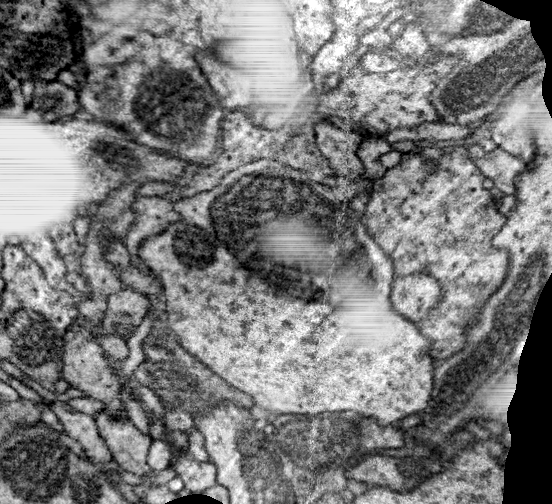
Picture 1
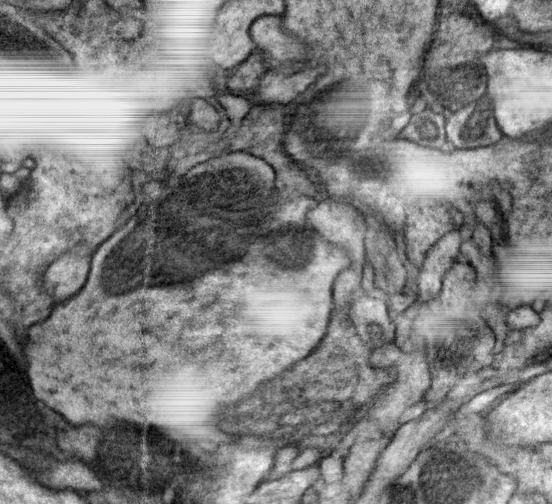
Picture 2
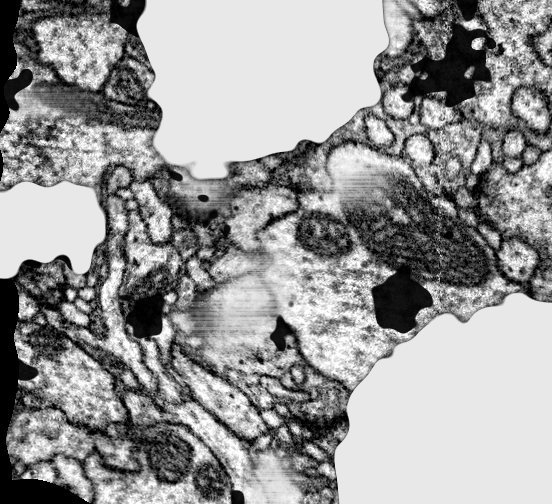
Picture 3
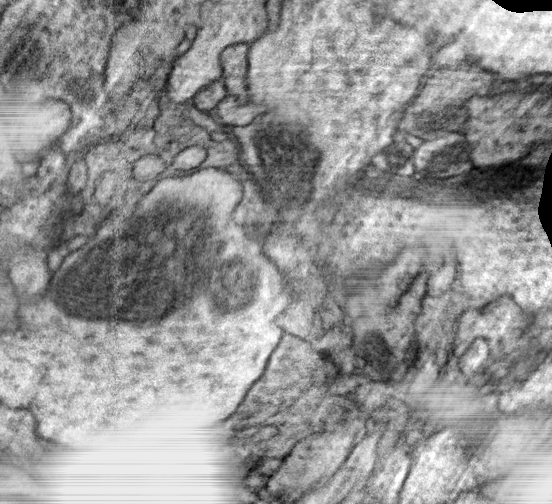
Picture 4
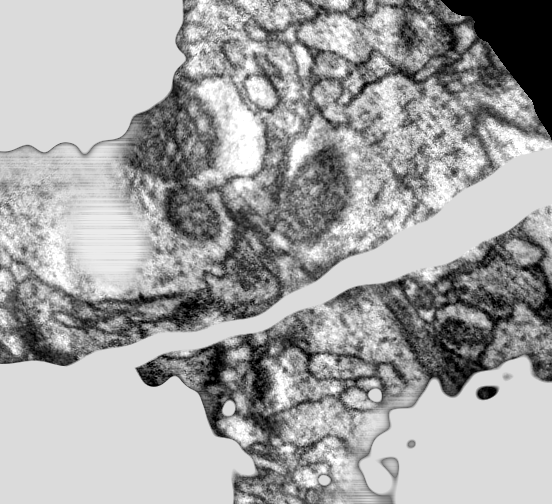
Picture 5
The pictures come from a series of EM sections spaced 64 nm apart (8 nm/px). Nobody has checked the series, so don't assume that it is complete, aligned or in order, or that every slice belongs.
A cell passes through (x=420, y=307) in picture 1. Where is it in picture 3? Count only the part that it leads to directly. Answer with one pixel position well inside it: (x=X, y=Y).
(x=516, y=260)

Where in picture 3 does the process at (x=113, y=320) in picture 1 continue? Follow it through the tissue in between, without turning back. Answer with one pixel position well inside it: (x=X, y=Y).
(x=232, y=265)

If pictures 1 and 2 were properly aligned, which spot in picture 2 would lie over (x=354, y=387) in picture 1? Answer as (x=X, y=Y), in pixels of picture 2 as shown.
(x=103, y=385)

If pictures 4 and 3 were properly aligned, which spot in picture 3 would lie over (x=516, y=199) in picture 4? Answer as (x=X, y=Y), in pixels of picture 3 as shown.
(x=55, y=117)

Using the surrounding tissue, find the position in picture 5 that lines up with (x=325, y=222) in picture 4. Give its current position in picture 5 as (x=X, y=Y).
(x=312, y=262)

